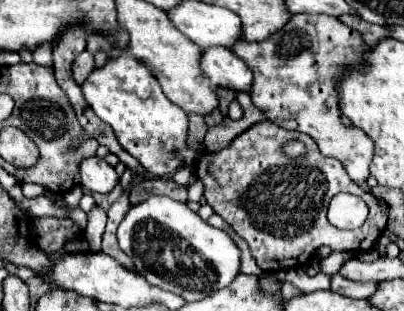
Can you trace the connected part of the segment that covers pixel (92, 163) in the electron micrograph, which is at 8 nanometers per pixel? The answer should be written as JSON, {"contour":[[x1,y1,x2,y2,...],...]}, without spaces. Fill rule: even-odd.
{"contour":[[96,156,82,162,80,178,86,190,98,192,98,194,108,194,120,180,116,170,106,160,96,158]]}

